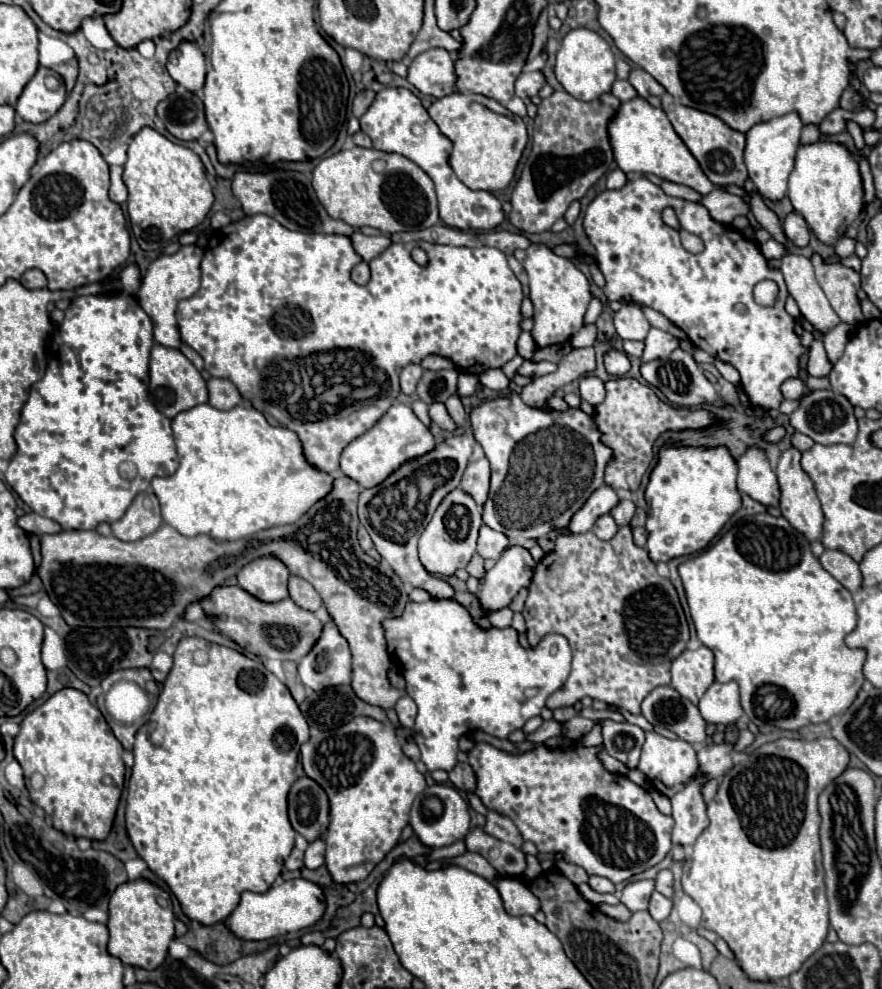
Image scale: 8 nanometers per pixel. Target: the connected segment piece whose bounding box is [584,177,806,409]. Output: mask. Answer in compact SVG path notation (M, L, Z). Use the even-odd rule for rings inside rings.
M646 177L628 181L620 191L600 193L586 209L584 229L592 245L596 247L596 265L606 279L604 293L608 301L620 301L624 295L630 295L634 303L640 303L664 313L674 325L678 325L690 337L690 341L698 349L704 349L712 357L726 361L738 369L742 377L742 389L750 397L752 405L762 405L766 409L770 407L776 409L780 405L782 401L780 385L784 379L798 375L798 357L806 349L800 345L800 339L794 333L796 319L792 319L784 311L784 301L788 297L788 291L786 291L782 273L768 265L768 261L762 257L760 247L756 243L746 239L732 225L724 227L716 223L708 215L708 211L700 207L700 203L668 197L658 185L650 183ZM664 207L674 207L682 229L698 235L704 241L702 253L692 255L682 247L678 231L664 225L660 217ZM764 279L770 279L778 285L778 301L770 307L762 307L754 303L754 297L752 297L754 285Z

